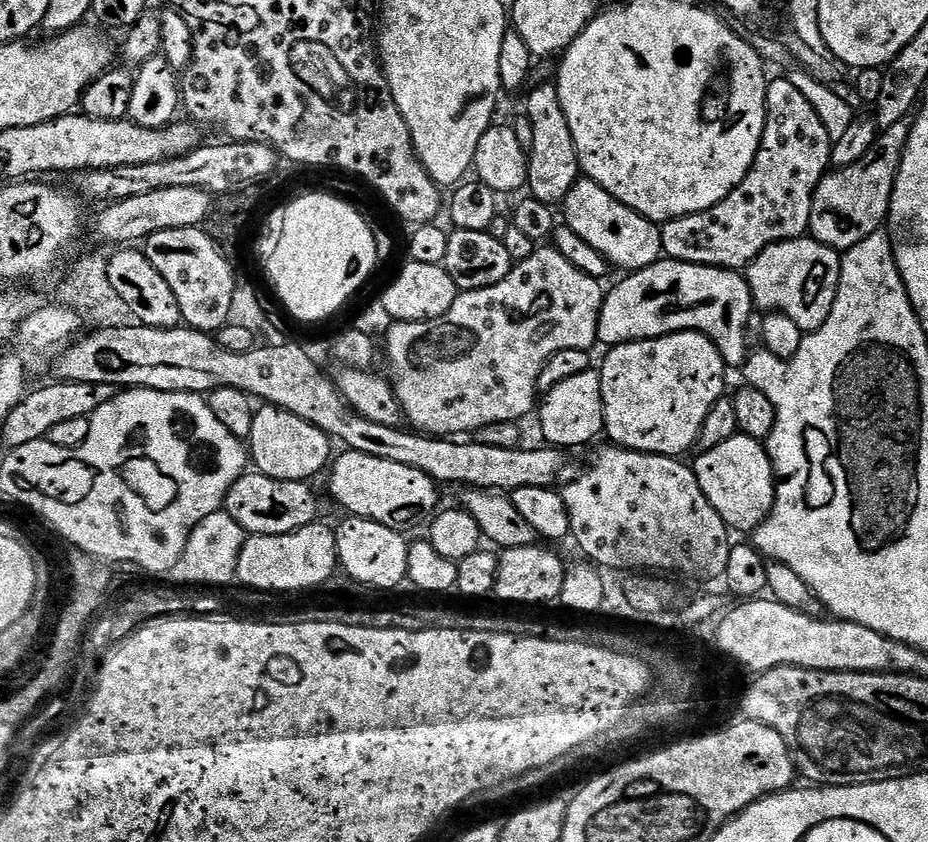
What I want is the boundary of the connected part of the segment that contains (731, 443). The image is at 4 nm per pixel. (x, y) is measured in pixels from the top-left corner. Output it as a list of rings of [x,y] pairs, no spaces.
[[[738,434],[734,438],[726,438],[726,442],[714,446],[714,450],[700,452],[697,457],[694,469],[698,486],[702,486],[702,494],[706,494],[710,506],[718,510],[729,529],[755,533],[771,514],[776,501],[778,481],[767,447],[761,441]]]

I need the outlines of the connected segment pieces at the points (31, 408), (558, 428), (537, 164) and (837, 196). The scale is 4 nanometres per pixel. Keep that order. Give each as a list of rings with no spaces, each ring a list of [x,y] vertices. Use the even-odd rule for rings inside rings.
[[[56,380],[52,384],[44,384],[40,389],[29,391],[18,406],[8,415],[8,421],[2,426],[4,440],[8,443],[9,449],[18,446],[26,446],[26,442],[43,440],[48,437],[50,430],[62,422],[82,418],[87,416],[91,418],[106,402],[110,402],[116,397],[117,388],[106,386],[105,384],[95,384],[94,382],[66,382],[65,380]]]
[[[589,370],[582,374],[574,374],[574,378],[566,378],[566,382],[558,382],[558,386],[554,386],[554,390],[543,393],[542,399],[538,404],[538,416],[540,412],[540,432],[545,436],[547,443],[553,448],[561,450],[569,450],[568,448],[580,448],[583,444],[588,444],[591,440],[596,440],[599,436],[602,436],[604,432],[604,407],[602,406],[602,378],[600,377],[599,371]]]
[[[555,83],[540,84],[529,94],[526,114],[530,118],[530,126],[534,126],[534,146],[527,153],[527,191],[532,191],[529,192],[531,199],[538,202],[553,206],[563,205],[566,194],[570,194],[582,173],[574,138],[570,134],[570,122],[566,122],[566,114],[562,110]]]
[[[911,119],[894,123],[894,126],[877,135],[874,146],[870,146],[861,160],[827,172],[814,194],[814,206],[810,214],[811,239],[837,250],[847,250],[858,246],[862,238],[870,238],[870,234],[885,227],[894,182],[911,129]]]

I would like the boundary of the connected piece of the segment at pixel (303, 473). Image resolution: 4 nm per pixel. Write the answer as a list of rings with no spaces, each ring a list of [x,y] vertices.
[[[260,406],[255,409],[253,429],[248,436],[250,460],[255,471],[279,480],[311,481],[311,476],[323,473],[333,459],[333,441],[310,422],[281,408]]]

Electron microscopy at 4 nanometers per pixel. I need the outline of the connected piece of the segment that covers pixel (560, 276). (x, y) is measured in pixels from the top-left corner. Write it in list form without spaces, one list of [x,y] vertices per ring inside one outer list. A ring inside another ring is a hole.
[[[540,246],[531,256],[517,263],[512,272],[506,274],[506,278],[502,278],[502,282],[498,282],[494,286],[486,286],[482,290],[460,292],[456,297],[454,306],[450,306],[450,310],[446,310],[446,314],[433,320],[402,320],[389,323],[387,325],[389,327],[388,333],[384,336],[384,344],[382,340],[382,352],[383,355],[384,352],[388,355],[388,368],[392,371],[390,383],[404,411],[405,421],[421,434],[437,438],[460,438],[465,435],[463,432],[474,434],[482,426],[490,426],[494,422],[510,422],[511,420],[520,422],[523,421],[523,416],[528,416],[531,412],[533,415],[538,404],[538,378],[544,369],[544,363],[562,350],[586,352],[597,347],[598,322],[605,295],[606,288],[601,281],[590,278],[590,274],[578,270],[578,266],[572,265],[569,259],[564,258],[556,248]]]

